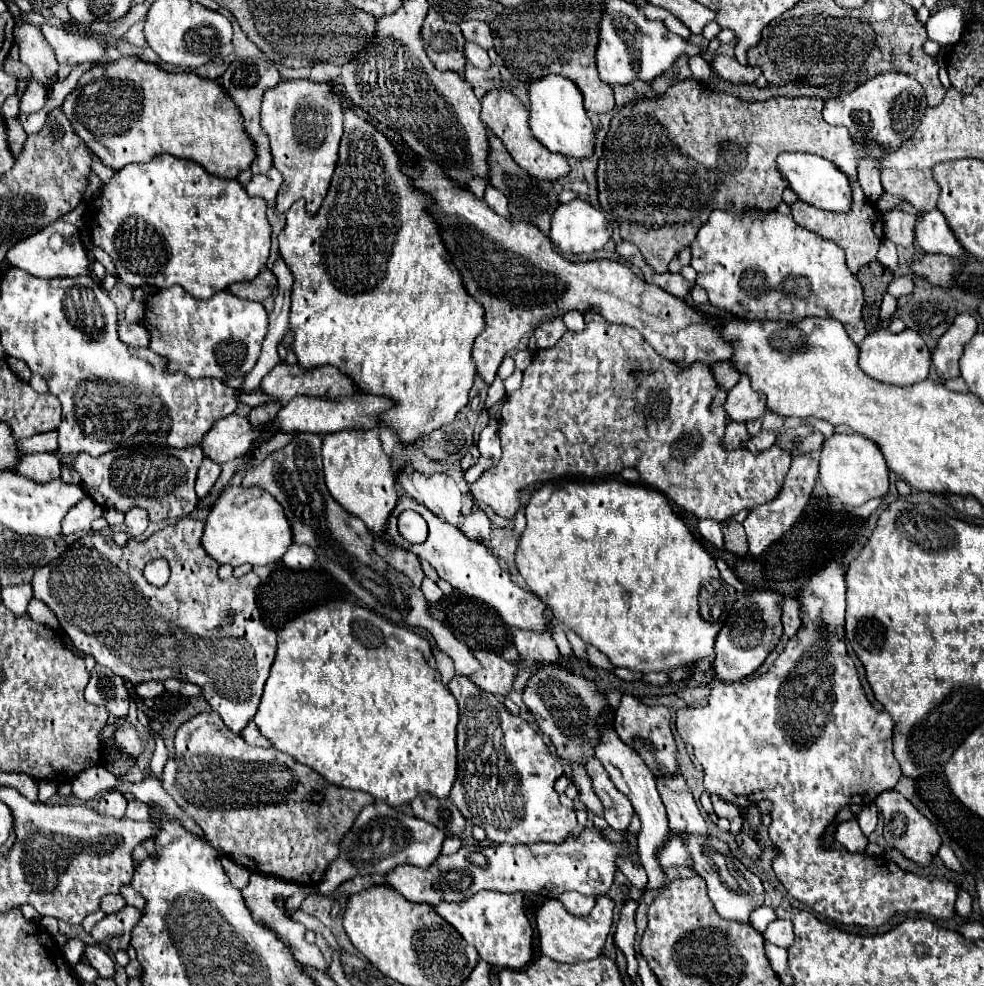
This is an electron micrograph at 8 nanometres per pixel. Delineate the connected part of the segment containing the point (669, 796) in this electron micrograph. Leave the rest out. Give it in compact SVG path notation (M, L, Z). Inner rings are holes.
M681 772L673 776L657 774L657 788L667 810L671 830L675 830L677 834L679 832L691 832L691 834L703 834L703 836L709 834L707 824Z

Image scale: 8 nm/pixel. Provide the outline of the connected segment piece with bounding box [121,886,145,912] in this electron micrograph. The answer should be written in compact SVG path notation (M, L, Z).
M123 886L123 888L121 888L121 896L127 900L127 904L131 904L131 906L135 906L137 910L143 912L145 902L143 902L143 896L141 896L135 888L131 888L131 886Z

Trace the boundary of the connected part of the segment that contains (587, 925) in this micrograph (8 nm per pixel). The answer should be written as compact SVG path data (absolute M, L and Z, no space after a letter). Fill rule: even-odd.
M599 896L591 914L587 918L579 918L579 916L569 914L557 898L545 898L545 902L535 912L535 926L537 926L537 934L539 934L539 952L555 962L567 962L567 964L597 958L601 954L605 938L611 930L613 906L615 906L615 902L609 896Z

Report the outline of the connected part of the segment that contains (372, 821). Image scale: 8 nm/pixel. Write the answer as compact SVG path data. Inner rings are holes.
M375 800L361 810L351 830L339 842L339 856L331 860L331 866L327 866L327 874L323 876L323 882L319 884L319 892L329 894L337 890L341 882L351 880L353 876L389 874L395 866L401 866L401 864L429 868L439 856L443 840L445 840L445 834L437 826L431 826L429 822L423 822L415 816L407 816L391 808L389 804Z

